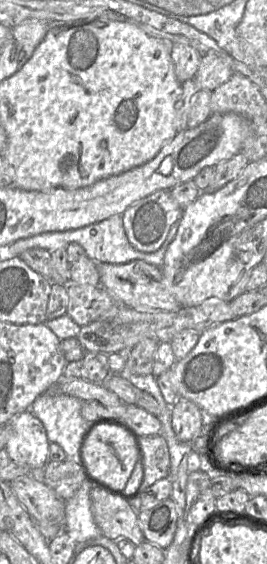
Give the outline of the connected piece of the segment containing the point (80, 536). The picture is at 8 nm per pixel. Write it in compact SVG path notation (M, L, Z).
M84 480L77 493L66 501L65 532L78 544L102 535L94 521L90 492L93 485Z

